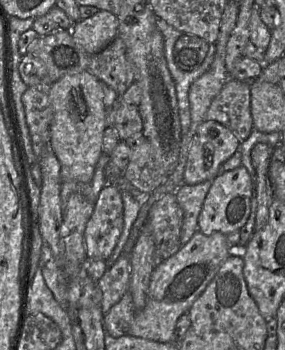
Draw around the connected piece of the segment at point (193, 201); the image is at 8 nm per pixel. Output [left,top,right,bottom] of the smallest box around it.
[176,180,212,246]

